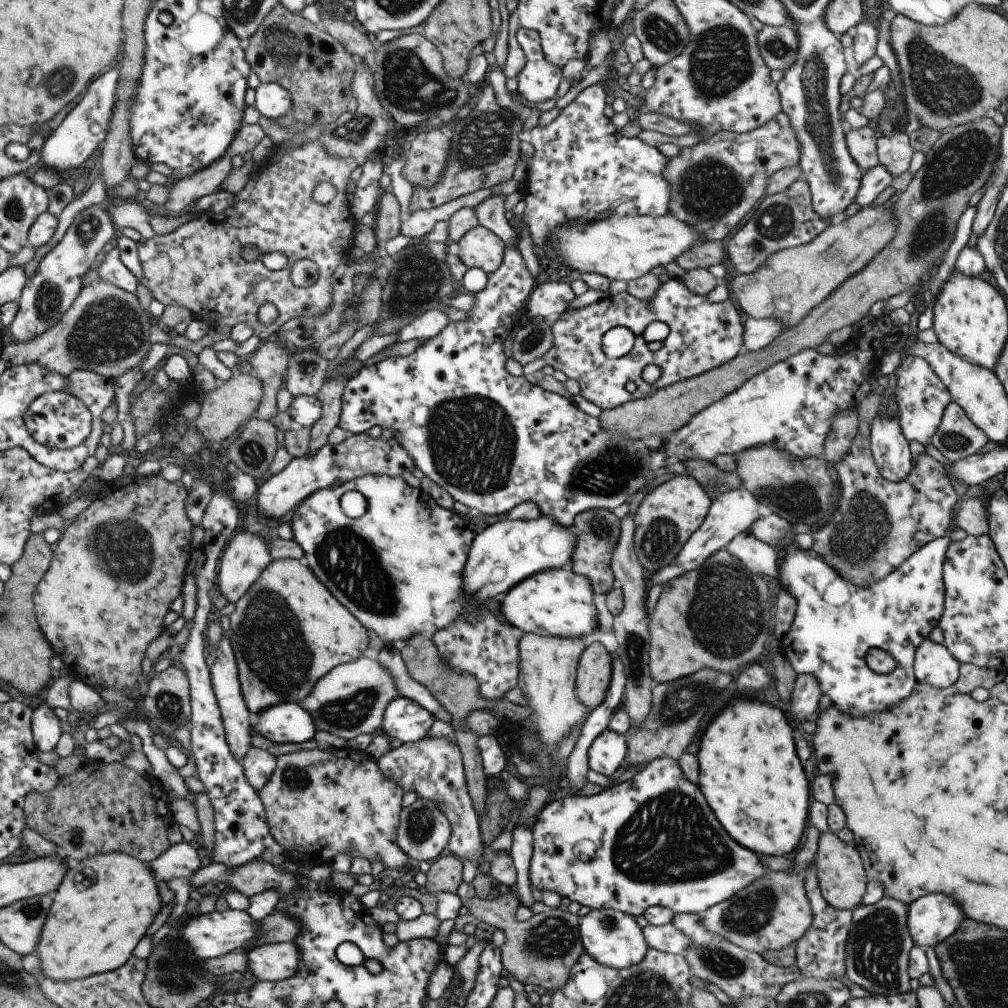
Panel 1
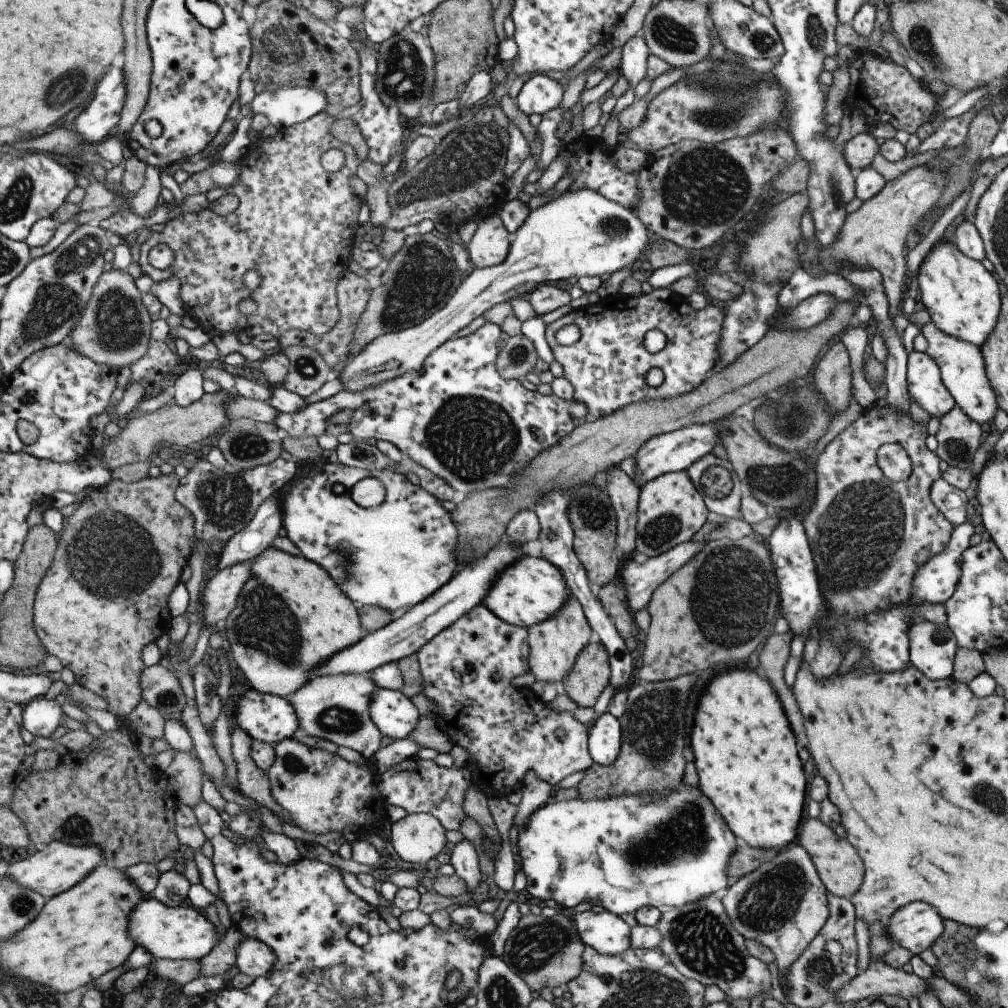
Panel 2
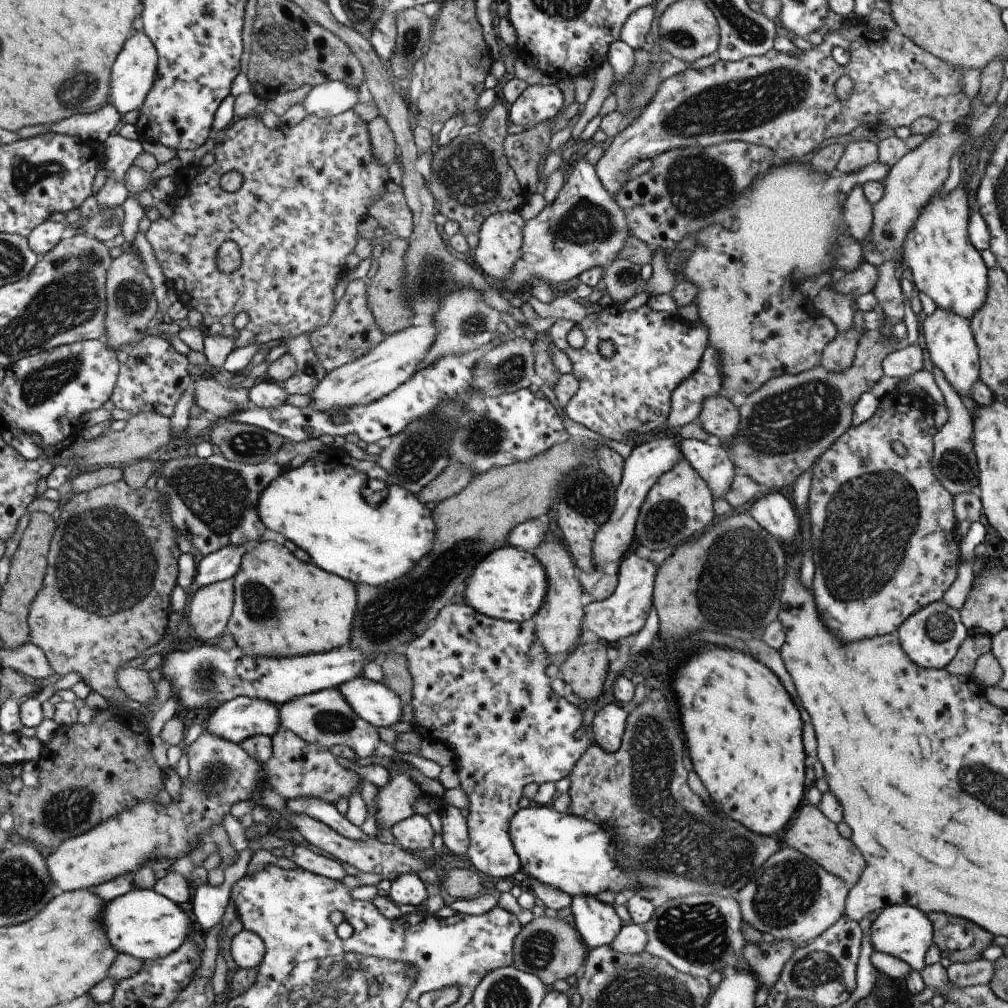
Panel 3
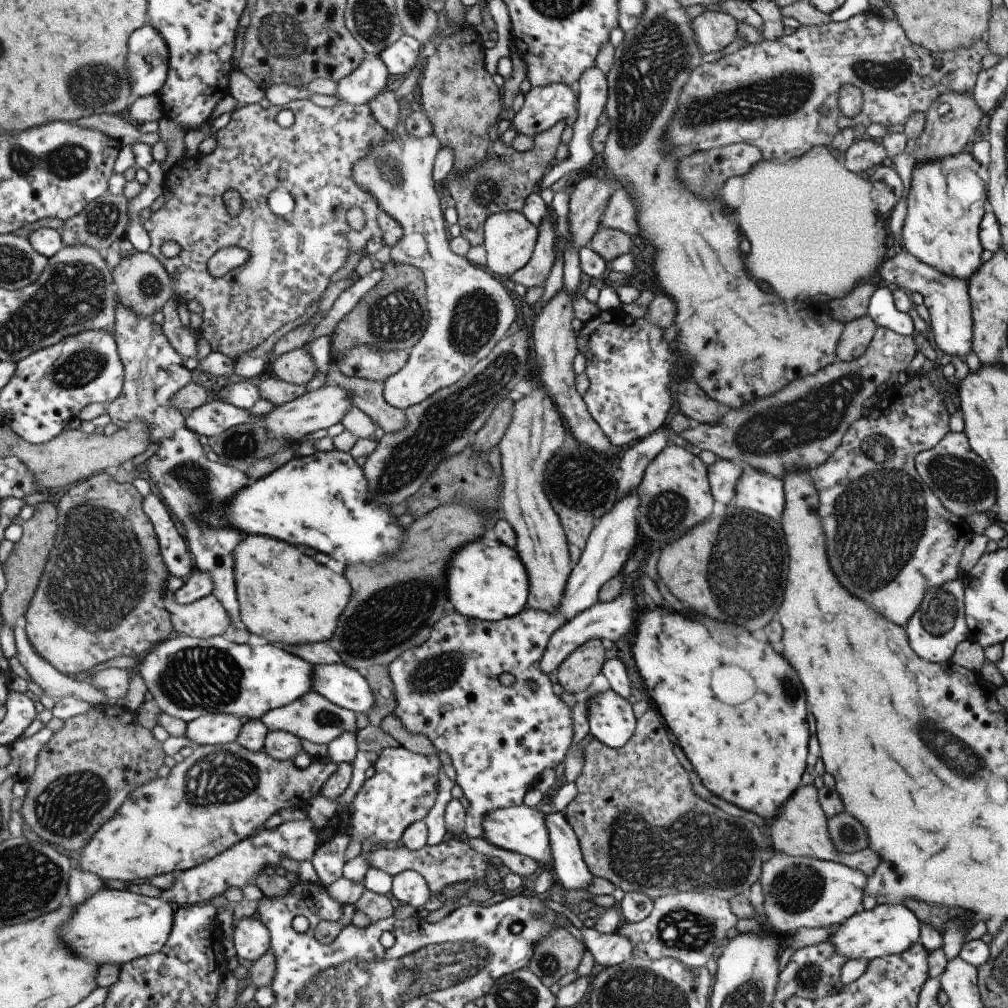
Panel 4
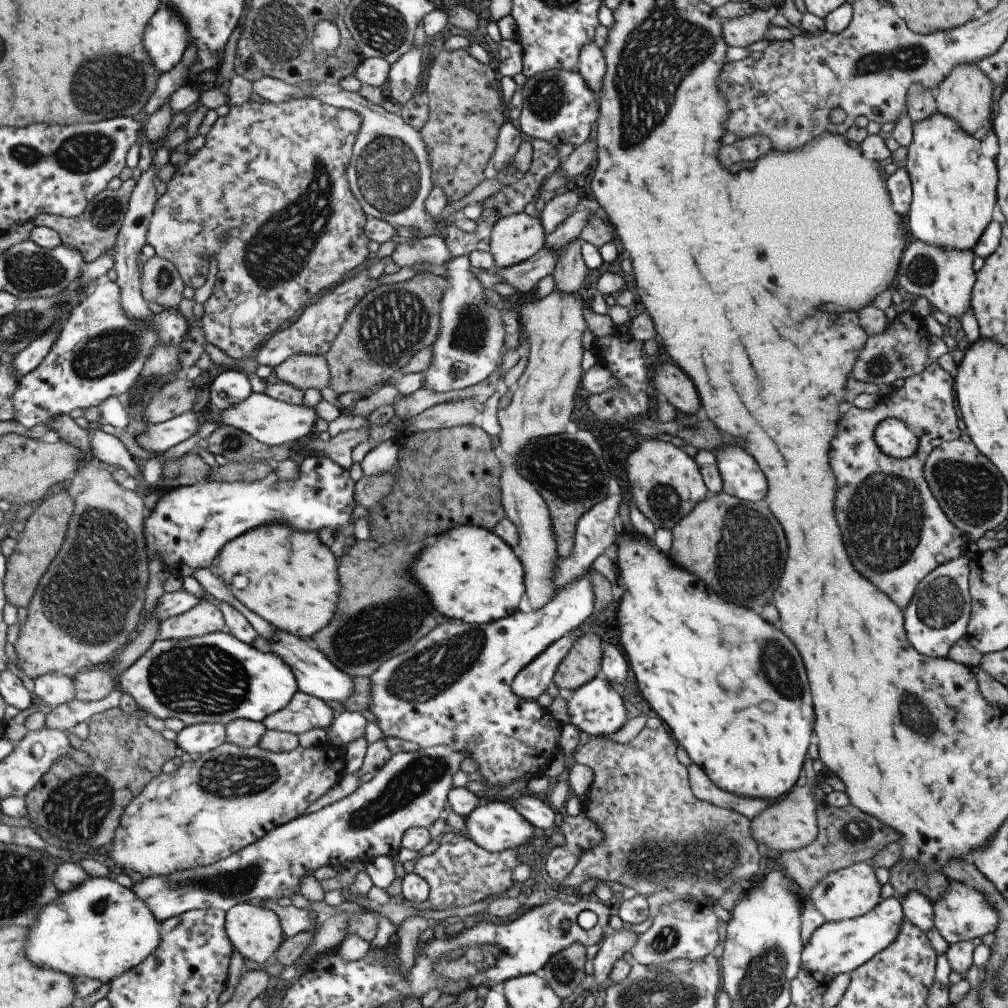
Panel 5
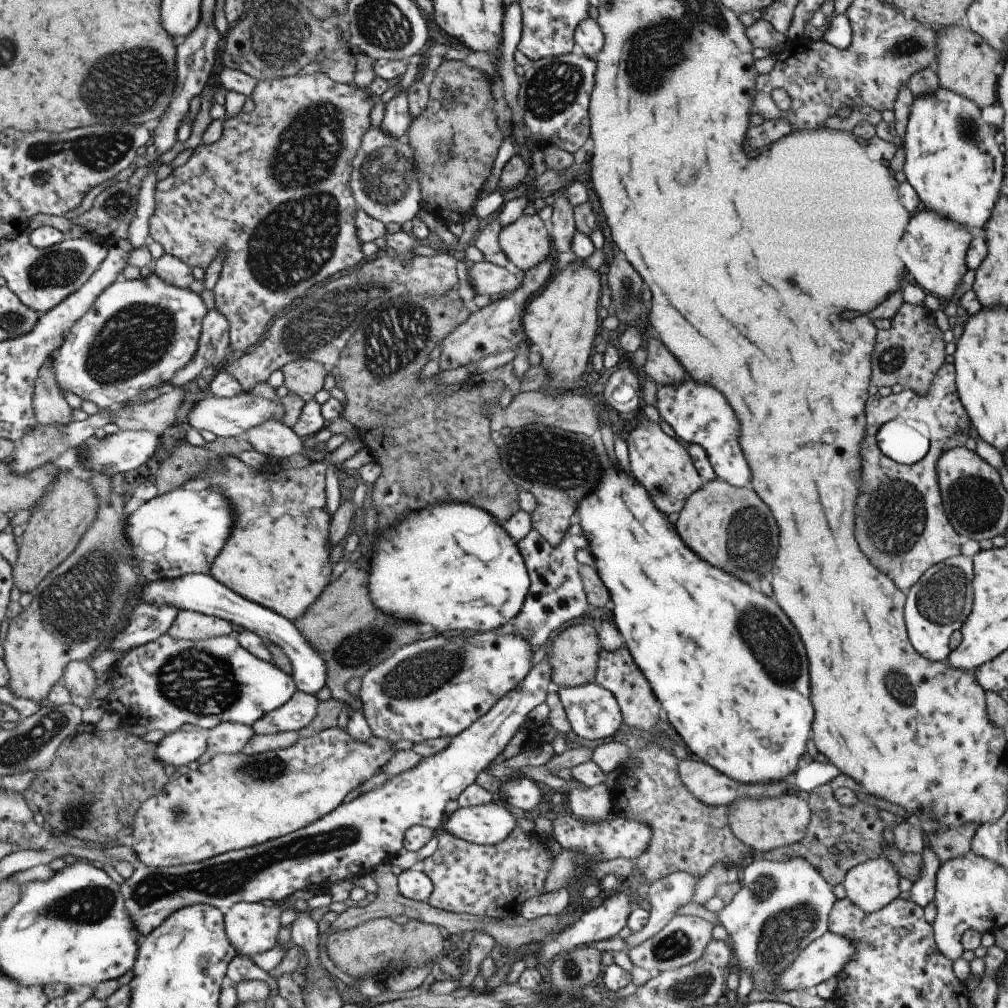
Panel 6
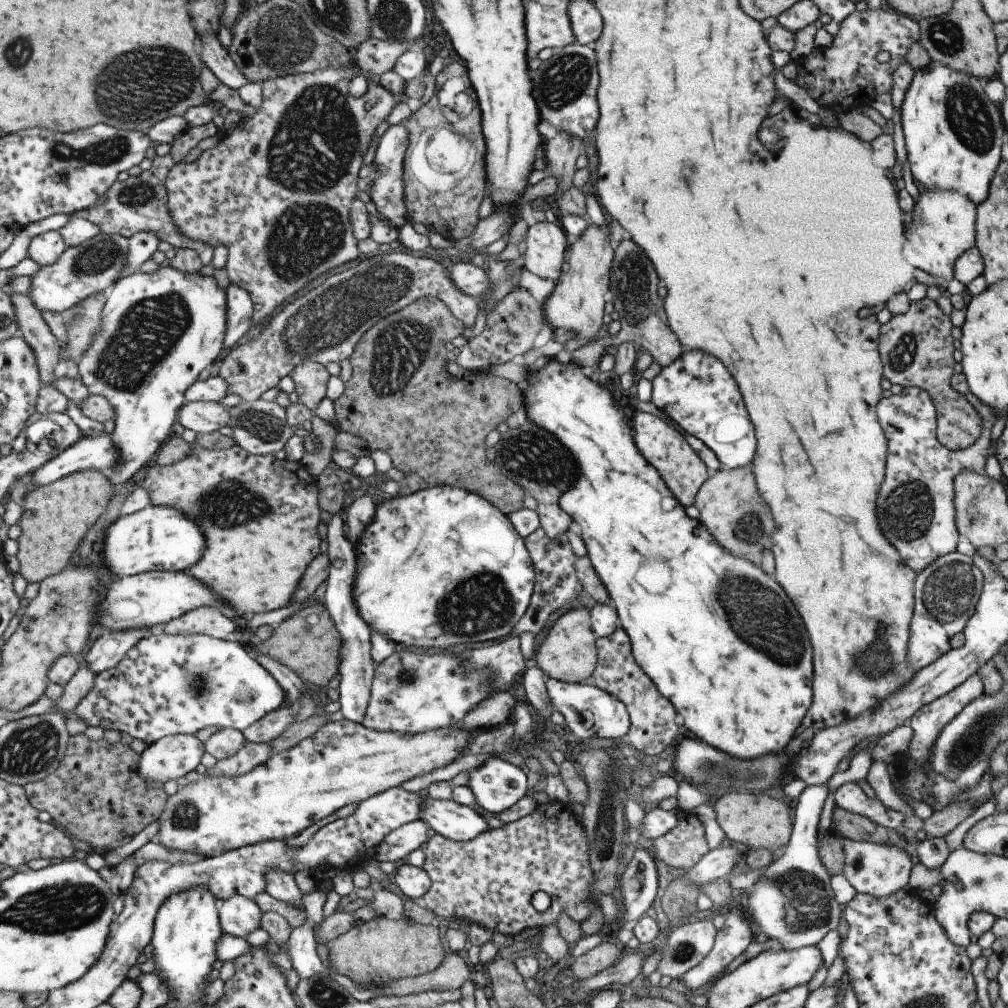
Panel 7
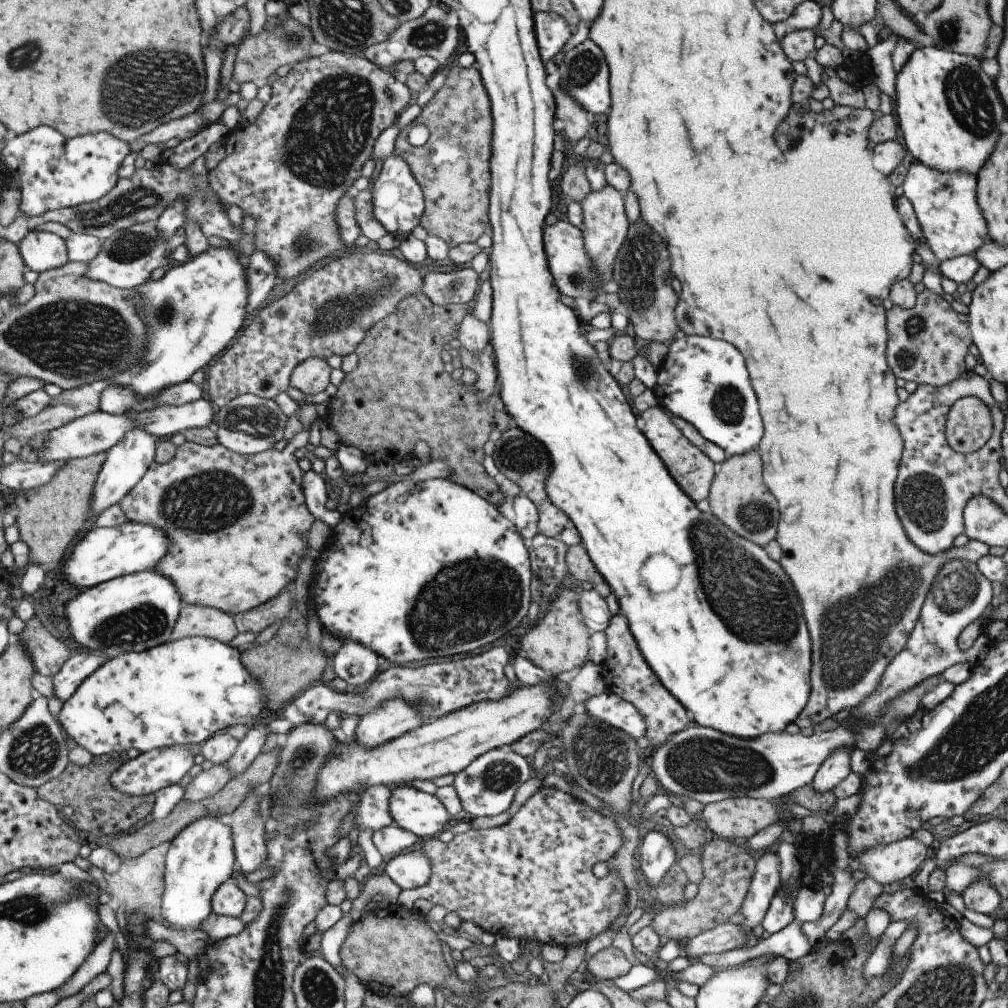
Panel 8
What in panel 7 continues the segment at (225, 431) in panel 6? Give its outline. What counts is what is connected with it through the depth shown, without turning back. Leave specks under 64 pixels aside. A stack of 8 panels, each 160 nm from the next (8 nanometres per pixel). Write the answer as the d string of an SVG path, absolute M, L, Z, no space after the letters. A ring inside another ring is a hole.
M213 401L184 402L176 414L178 424L195 434L224 431L229 417L226 407Z

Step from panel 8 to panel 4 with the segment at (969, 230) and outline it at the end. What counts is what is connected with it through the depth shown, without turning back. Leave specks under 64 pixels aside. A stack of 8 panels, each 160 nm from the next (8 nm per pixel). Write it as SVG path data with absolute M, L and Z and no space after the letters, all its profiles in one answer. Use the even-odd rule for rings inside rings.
M903 248L901 252L888 255L876 274L876 282L879 284L899 287L909 294L912 292L921 294L923 304L929 313L927 326L930 331L930 342L938 354L965 357L972 345L972 316L967 281L936 271L935 267L922 263Z

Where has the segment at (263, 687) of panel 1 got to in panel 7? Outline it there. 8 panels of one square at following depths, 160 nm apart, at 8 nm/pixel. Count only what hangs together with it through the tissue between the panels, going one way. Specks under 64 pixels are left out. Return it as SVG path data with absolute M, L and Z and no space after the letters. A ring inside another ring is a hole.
M190 444L191 448L188 453L184 454L184 457L169 466L154 465L146 470L146 474L141 482L142 490L147 493L149 502L153 507L176 507L183 516L189 516L192 521L198 523L202 535L205 538L204 547L202 548L201 556L186 569L182 571L194 579L197 579L203 586L206 586L210 591L213 591L215 595L218 594L218 598L226 603L226 606L234 611L241 617L250 617L258 612L269 612L286 606L290 602L291 593L295 584L299 582L301 574L305 572L307 564L318 556L321 552L319 550L319 544L321 539L317 535L317 524L320 521L319 503L317 500L321 498L321 491L316 487L315 478L312 477L304 468L301 470L290 470L285 468L280 462L289 462L287 459L275 459L273 455L252 455L241 450L237 445L232 445L225 449L205 449L196 445Z

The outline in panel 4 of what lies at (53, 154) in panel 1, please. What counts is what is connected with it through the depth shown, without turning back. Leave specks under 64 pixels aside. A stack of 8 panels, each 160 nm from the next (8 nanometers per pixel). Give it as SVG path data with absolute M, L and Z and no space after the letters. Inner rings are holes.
M145 24L129 35L127 48L126 69L132 97L156 94L168 69L168 50L162 36Z

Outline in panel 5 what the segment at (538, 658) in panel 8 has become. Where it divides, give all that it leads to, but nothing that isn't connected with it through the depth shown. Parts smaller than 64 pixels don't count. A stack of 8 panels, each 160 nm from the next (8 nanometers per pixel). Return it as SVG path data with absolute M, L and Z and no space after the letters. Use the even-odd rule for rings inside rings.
M593 632L580 634L555 669L552 681L557 688L575 690L600 675L602 648Z

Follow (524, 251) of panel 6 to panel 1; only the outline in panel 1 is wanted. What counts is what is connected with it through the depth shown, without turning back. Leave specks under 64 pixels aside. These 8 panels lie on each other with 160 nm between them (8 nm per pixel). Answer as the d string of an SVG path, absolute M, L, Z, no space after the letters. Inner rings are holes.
M481 225L468 230L459 240L458 257L469 269L480 268L486 275L499 268L504 253L504 242Z

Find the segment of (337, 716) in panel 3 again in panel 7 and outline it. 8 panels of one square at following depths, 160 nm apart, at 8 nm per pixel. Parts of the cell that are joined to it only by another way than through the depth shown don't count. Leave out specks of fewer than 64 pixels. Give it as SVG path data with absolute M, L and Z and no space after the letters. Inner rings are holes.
M284 704L279 709L268 712L240 733L245 739L245 743L268 743L278 734L284 732L285 729L289 729L289 726L293 724L292 718L295 717L296 713L295 708Z

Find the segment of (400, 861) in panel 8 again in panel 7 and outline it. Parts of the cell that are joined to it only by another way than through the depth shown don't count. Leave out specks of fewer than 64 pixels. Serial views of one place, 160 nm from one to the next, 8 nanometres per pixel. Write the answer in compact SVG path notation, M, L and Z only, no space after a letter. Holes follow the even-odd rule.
M408 863L398 866L391 875L394 889L402 898L419 898L427 892L430 885L427 873L421 867Z

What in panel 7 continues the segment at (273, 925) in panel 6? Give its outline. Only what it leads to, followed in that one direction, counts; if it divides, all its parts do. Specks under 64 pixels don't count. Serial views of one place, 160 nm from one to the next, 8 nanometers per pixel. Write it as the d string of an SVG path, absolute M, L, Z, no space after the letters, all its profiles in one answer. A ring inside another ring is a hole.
M233 895L222 901L221 905L217 907L221 932L242 937L260 928L262 912L251 899L241 895Z

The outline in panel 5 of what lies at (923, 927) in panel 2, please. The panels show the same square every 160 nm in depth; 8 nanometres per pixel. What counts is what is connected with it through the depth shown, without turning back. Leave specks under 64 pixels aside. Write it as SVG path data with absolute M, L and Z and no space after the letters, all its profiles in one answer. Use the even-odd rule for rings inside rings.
M892 896L879 901L875 908L861 916L840 921L825 921L812 932L806 944L802 946L800 966L808 973L817 971L830 979L850 973L894 941L903 919L905 918L900 901Z

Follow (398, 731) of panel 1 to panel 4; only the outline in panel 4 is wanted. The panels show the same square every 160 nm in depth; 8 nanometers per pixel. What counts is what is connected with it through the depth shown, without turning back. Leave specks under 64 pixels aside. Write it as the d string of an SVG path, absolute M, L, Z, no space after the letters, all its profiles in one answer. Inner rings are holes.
M339 663L313 665L311 689L329 702L352 713L374 709L373 691L362 673Z

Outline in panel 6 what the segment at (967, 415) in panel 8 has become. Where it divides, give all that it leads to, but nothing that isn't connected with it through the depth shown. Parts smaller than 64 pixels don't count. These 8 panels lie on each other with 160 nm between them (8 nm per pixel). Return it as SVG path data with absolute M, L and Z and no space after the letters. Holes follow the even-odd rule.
M903 302L890 318L890 329L877 330L870 360L870 383L873 386L900 384L923 396L928 392L937 369L945 363L945 343L933 314L921 305Z

